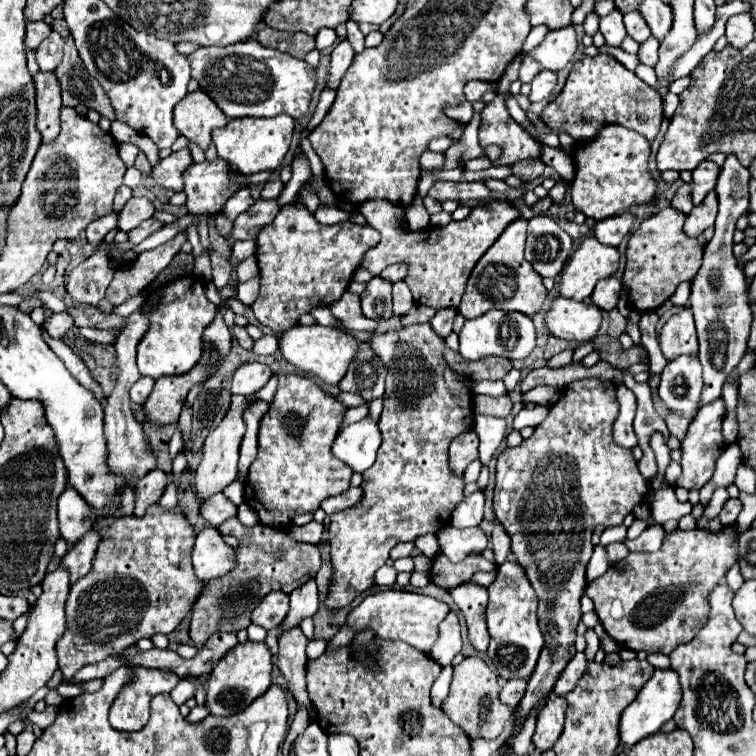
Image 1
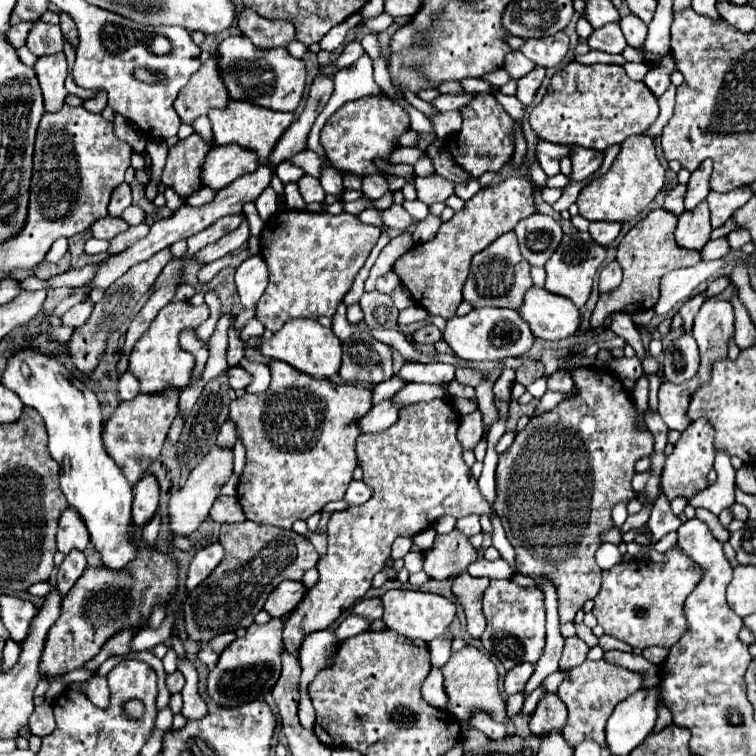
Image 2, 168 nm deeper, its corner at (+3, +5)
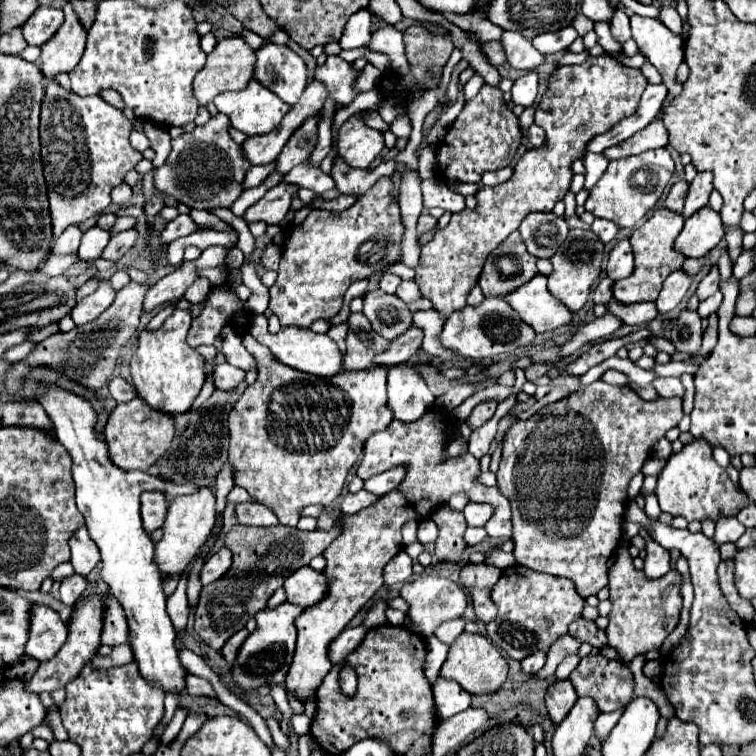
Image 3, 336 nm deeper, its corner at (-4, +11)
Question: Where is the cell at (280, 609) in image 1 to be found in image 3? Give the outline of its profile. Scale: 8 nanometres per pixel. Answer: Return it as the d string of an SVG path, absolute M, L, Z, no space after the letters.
M300 567L284 581L286 601L302 607L318 603L326 595L326 577L312 567Z

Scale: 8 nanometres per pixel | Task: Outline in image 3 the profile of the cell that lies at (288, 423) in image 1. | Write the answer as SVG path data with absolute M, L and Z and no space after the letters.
M242 339L244 347L258 359L258 379L254 385L246 387L238 403L228 415L230 429L230 449L228 461L234 467L234 483L244 487L258 503L274 509L274 515L282 525L296 527L300 511L306 505L318 503L328 507L344 489L346 477L352 465L358 461L364 441L388 427L392 415L386 407L386 371L366 369L366 371L346 371L334 377L310 377L310 373L298 373L274 361L270 349L254 339Z

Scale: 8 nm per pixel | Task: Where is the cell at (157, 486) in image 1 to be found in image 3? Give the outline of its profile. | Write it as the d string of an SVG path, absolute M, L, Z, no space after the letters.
M146 491L142 493L142 521L144 529L152 533L154 529L162 527L166 519L166 497L160 491Z

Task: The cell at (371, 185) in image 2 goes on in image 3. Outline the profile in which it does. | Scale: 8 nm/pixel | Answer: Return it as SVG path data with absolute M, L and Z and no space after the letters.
M382 177L350 209L340 213L312 209L300 225L292 223L284 229L278 279L270 287L268 307L280 319L282 327L310 327L320 317L332 319L338 315L350 283L368 279L400 259L404 227L400 223L398 201L390 197L390 189L392 179Z

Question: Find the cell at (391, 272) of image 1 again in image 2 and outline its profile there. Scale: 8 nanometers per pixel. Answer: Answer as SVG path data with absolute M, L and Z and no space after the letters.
M389 271L377 279L377 291L379 293L391 293L395 289L395 285L399 285L399 277L395 275L395 271Z

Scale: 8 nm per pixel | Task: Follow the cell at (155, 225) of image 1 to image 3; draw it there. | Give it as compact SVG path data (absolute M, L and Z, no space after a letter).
M130 229L130 231L122 231L122 233L114 233L110 237L110 243L106 245L106 249L102 251L102 259L110 259L110 261L118 261L128 249L134 247L138 239L138 231Z

